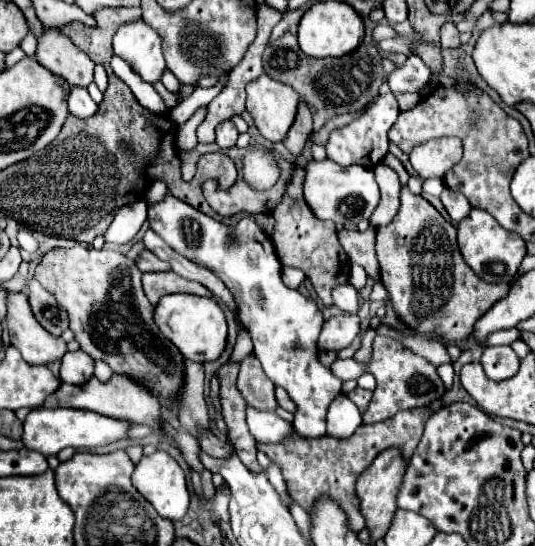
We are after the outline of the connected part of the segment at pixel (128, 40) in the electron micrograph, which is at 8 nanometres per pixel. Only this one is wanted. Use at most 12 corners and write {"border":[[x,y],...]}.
{"border":[[141,19],[117,29],[113,51],[149,83],[165,71],[161,37]]}

